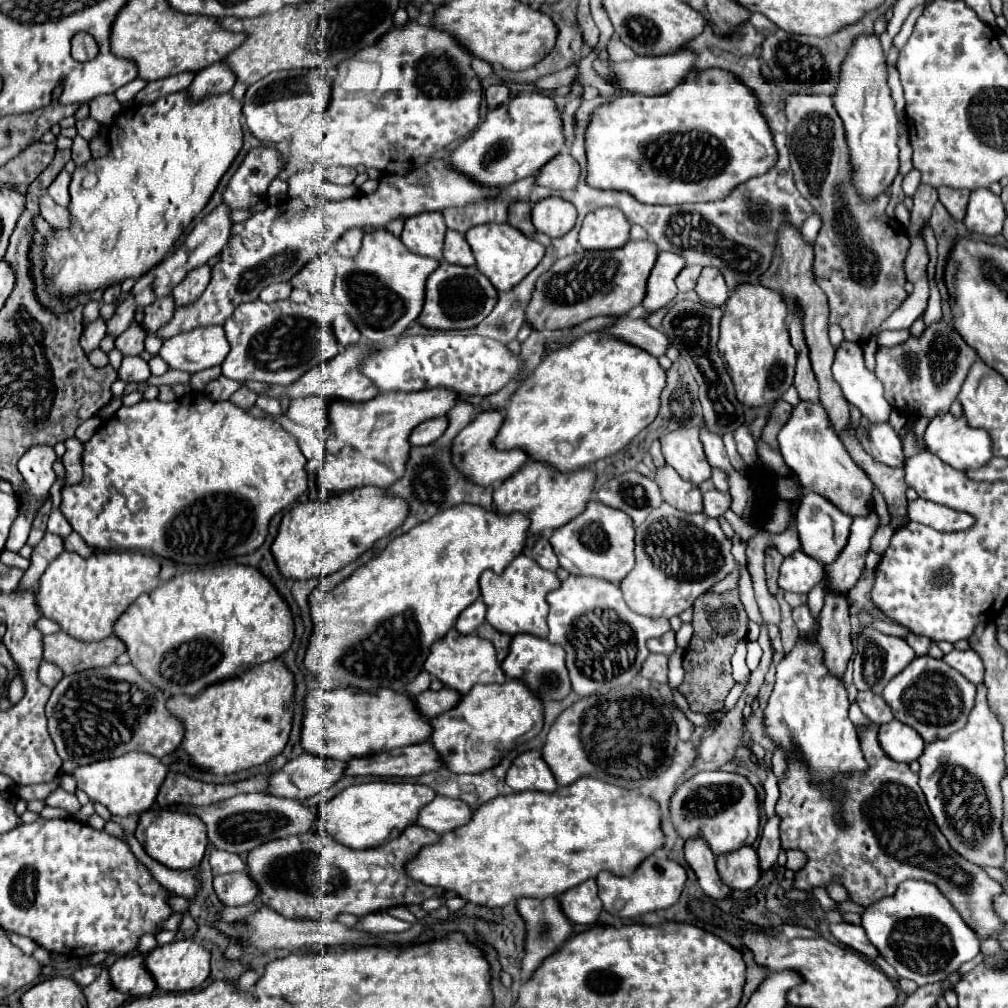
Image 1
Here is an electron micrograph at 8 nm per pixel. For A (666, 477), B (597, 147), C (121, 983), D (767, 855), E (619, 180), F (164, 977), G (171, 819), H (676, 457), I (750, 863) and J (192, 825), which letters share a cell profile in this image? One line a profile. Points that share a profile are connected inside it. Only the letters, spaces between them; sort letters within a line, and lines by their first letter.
A
B E
C
D
F
G J
H
I

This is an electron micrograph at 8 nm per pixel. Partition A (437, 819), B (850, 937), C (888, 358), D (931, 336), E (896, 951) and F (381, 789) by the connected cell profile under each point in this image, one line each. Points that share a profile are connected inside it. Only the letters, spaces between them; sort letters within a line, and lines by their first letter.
A
B
C D
E
F

